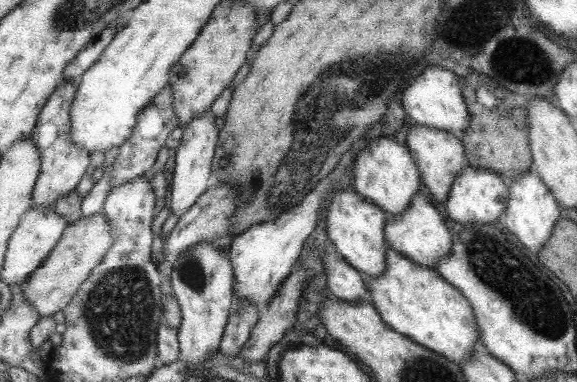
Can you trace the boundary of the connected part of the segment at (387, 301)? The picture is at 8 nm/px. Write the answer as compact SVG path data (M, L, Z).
M386 248L387 270L376 278L367 277L370 296L378 316L394 332L433 350L447 361L460 366L471 359L479 342L477 320L468 300L434 269L416 264L399 252Z

